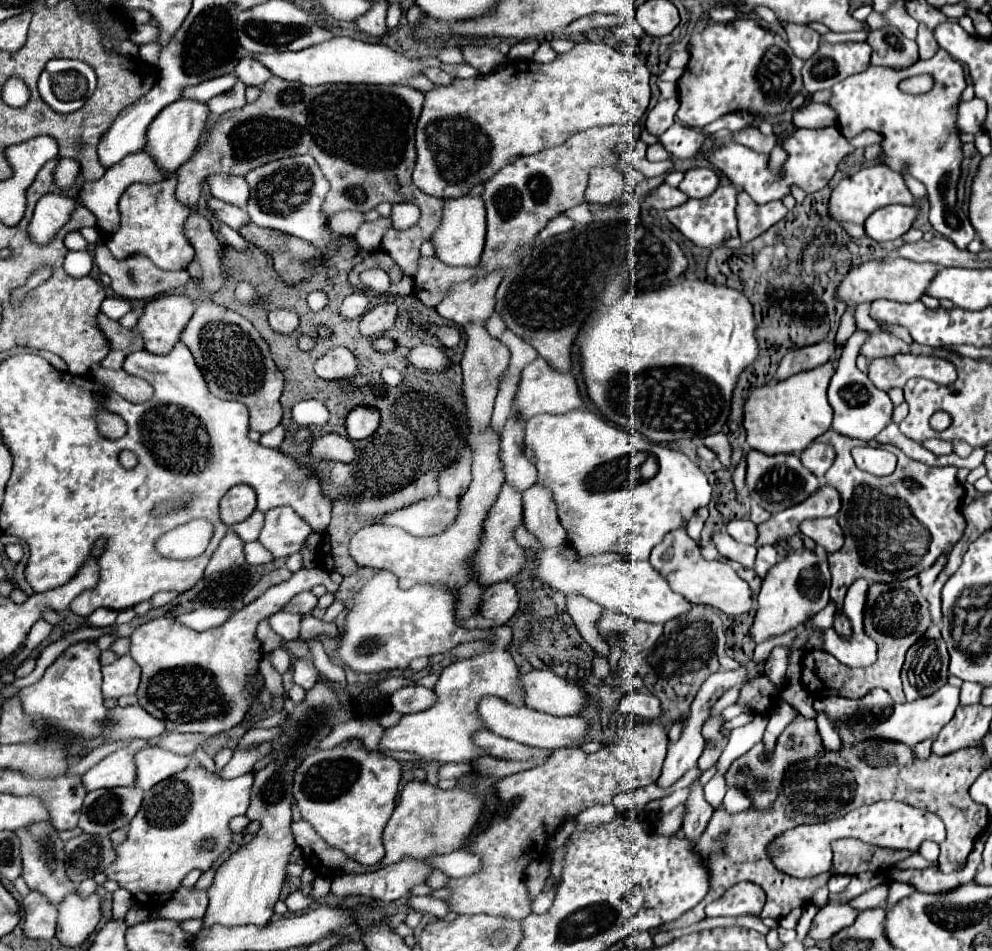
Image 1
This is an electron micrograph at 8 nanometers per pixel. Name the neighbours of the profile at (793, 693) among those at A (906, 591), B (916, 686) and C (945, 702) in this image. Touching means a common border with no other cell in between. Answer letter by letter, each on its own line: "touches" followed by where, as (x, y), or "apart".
A: touches (807, 688)
B: apart
C: touches (812, 704)

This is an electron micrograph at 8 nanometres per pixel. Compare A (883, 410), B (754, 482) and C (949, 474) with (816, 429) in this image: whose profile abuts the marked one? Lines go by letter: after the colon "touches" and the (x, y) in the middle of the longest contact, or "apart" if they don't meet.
A: touches (828, 401)
B: touches (770, 454)
C: touches (821, 434)

